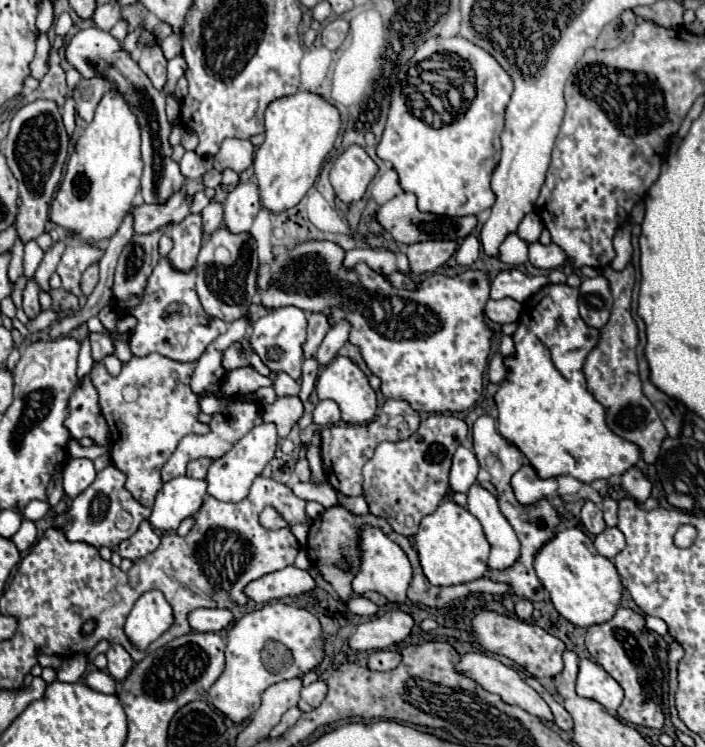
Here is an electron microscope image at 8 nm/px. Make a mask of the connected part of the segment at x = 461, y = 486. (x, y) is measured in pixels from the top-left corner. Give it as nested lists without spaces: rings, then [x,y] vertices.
[[[460,446],[454,452],[452,468],[450,468],[450,488],[454,492],[468,492],[468,488],[476,482],[478,460],[468,446]]]

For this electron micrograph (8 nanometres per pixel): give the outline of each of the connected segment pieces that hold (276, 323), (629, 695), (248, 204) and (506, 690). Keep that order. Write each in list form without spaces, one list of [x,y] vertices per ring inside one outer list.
[[[296,306],[274,308],[260,320],[252,324],[252,348],[262,358],[262,362],[276,372],[286,372],[294,380],[300,378],[300,368],[304,360],[302,344],[306,340],[306,314]]]
[[[618,608],[612,620],[588,628],[586,648],[592,654],[592,658],[624,688],[624,700],[616,710],[618,718],[632,722],[634,726],[662,728],[664,726],[662,700],[654,694],[662,692],[660,686],[662,670],[656,658],[656,638],[646,628],[644,616],[630,608]]]
[[[240,182],[224,202],[224,224],[230,232],[248,232],[258,210],[262,208],[260,192],[254,182]]]
[[[470,652],[470,654],[464,654],[464,656],[462,656],[462,660],[458,662],[456,670],[458,670],[460,674],[466,674],[468,678],[472,678],[474,682],[478,682],[484,690],[488,690],[488,692],[492,692],[492,694],[498,694],[506,704],[520,706],[522,710],[526,710],[526,712],[530,712],[530,714],[534,714],[534,716],[538,716],[540,720],[552,720],[550,708],[548,708],[548,704],[538,696],[538,692],[536,692],[534,688],[530,688],[530,686],[518,676],[518,672],[516,672],[514,668],[502,664],[500,660],[490,658],[490,656],[482,654],[482,652],[480,652],[480,654],[478,654],[478,652]]]

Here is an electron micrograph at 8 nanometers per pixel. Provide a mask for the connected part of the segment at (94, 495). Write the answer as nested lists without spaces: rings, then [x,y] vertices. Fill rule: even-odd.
[[[112,464],[106,466],[102,472],[96,474],[96,480],[80,496],[76,496],[72,500],[70,510],[66,514],[62,514],[62,516],[56,516],[54,524],[64,530],[66,538],[70,542],[88,542],[88,544],[92,544],[96,548],[100,548],[100,546],[116,548],[122,540],[130,538],[136,532],[138,524],[142,520],[146,520],[150,516],[150,512],[152,512],[150,508],[142,506],[140,502],[136,502],[132,498],[132,494],[124,488],[124,482],[126,482],[126,476],[118,468],[114,468]],[[120,510],[128,512],[130,518],[132,518],[132,524],[128,526],[128,530],[120,530],[116,526],[116,516],[118,516]]]

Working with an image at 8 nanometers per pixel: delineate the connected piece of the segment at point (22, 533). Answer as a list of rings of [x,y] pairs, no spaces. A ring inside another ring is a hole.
[[[23,520],[19,530],[12,536],[12,542],[18,546],[20,552],[28,550],[38,539],[38,531],[34,522]]]

